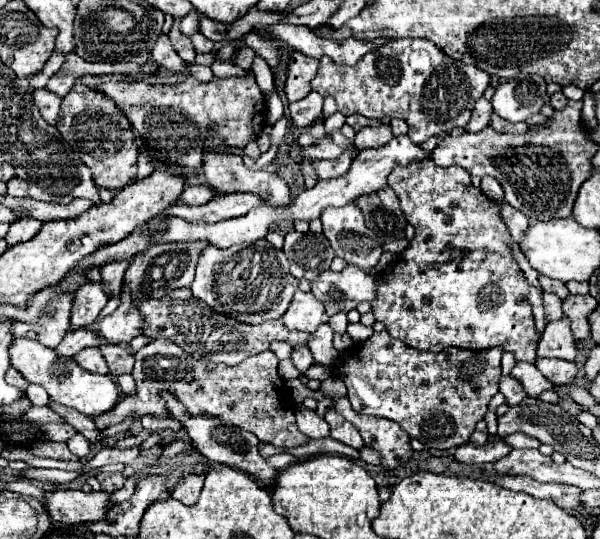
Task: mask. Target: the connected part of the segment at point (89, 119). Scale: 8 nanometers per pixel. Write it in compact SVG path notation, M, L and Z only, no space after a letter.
M78 80L68 92L68 96L62 98L60 116L62 118L58 122L58 130L62 138L78 152L82 162L92 170L96 186L120 190L132 182L132 178L136 176L138 148L130 122L110 98L96 90L90 90Z

